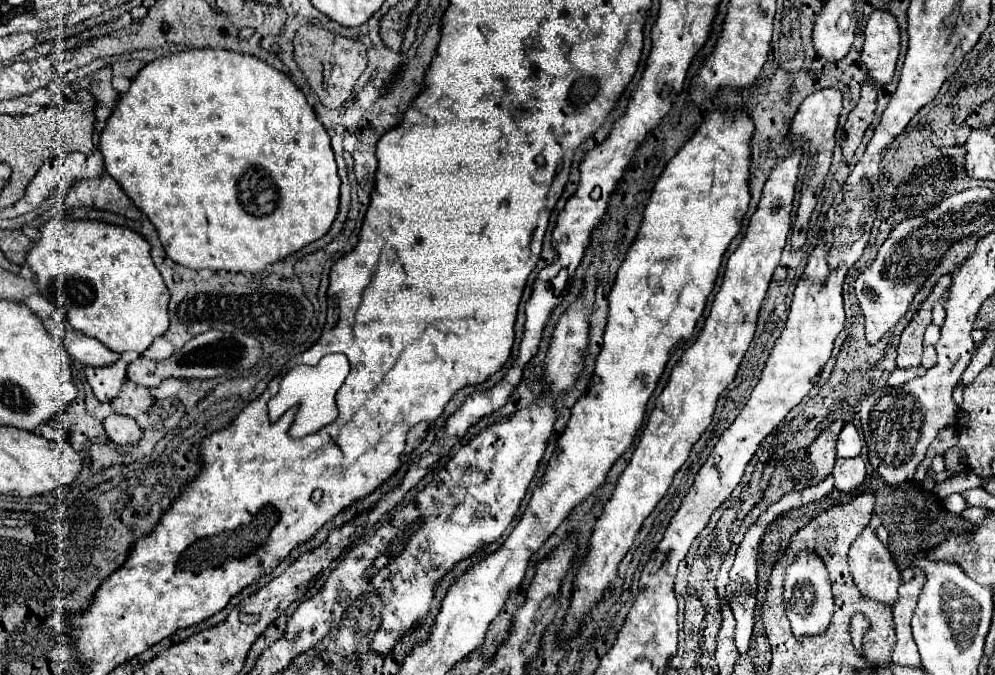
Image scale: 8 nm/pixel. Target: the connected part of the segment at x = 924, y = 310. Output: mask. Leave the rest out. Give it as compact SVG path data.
M926 299L920 307L920 311L914 315L910 325L900 335L898 345L898 367L916 367L920 365L922 347L924 347L924 331L930 325L930 313L932 313L932 299Z

